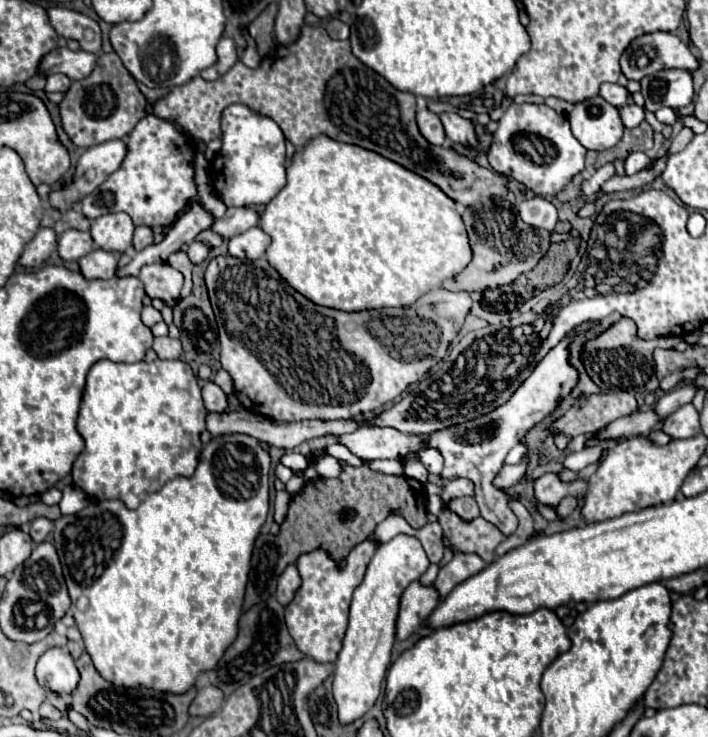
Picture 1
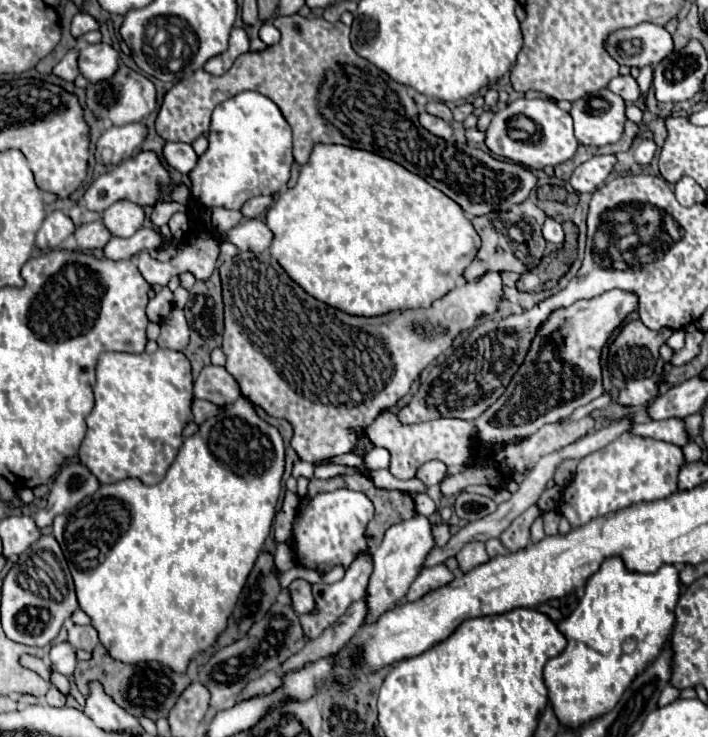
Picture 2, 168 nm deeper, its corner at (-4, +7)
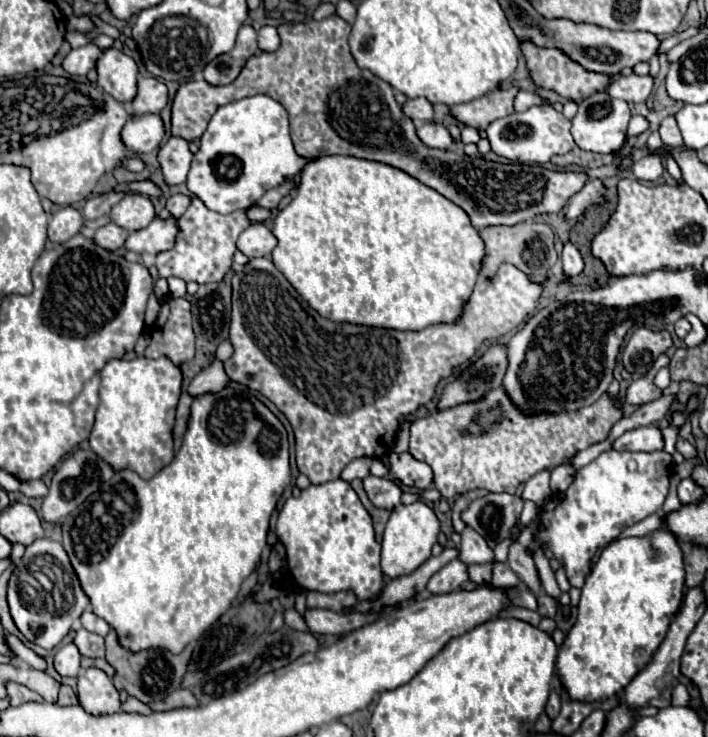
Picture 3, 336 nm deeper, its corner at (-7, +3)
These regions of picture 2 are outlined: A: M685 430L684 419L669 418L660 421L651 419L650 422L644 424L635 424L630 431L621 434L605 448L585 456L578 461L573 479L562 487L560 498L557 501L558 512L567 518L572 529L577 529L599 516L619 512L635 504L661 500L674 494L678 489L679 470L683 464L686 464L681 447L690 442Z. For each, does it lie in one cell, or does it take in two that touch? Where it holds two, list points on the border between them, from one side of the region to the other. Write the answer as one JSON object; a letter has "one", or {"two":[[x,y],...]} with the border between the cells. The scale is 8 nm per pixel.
{"A":{"two":[[629,432],[661,439],[680,447]]}}

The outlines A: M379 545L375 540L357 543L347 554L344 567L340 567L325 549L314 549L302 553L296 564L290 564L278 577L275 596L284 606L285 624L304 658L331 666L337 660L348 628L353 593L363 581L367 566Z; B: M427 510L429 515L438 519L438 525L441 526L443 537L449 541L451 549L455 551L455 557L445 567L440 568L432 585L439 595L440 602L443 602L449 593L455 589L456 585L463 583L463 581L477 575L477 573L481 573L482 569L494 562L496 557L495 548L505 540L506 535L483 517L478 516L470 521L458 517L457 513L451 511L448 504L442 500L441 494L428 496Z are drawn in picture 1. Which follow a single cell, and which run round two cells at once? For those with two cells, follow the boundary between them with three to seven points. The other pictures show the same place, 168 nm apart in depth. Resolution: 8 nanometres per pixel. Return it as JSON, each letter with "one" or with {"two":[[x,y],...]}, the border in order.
{"A":{"two":[[296,564],[300,585],[295,590],[292,599],[284,606]]},"B":{"two":[[455,552],[475,553],[488,563]]}}

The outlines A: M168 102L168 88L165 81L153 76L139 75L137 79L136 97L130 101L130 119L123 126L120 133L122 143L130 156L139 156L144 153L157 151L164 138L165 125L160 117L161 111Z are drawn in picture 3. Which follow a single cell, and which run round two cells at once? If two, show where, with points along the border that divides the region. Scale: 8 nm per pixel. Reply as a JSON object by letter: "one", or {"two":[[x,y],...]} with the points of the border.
{"A":{"two":[[159,115],[157,113],[146,113],[143,116],[130,118]]}}

